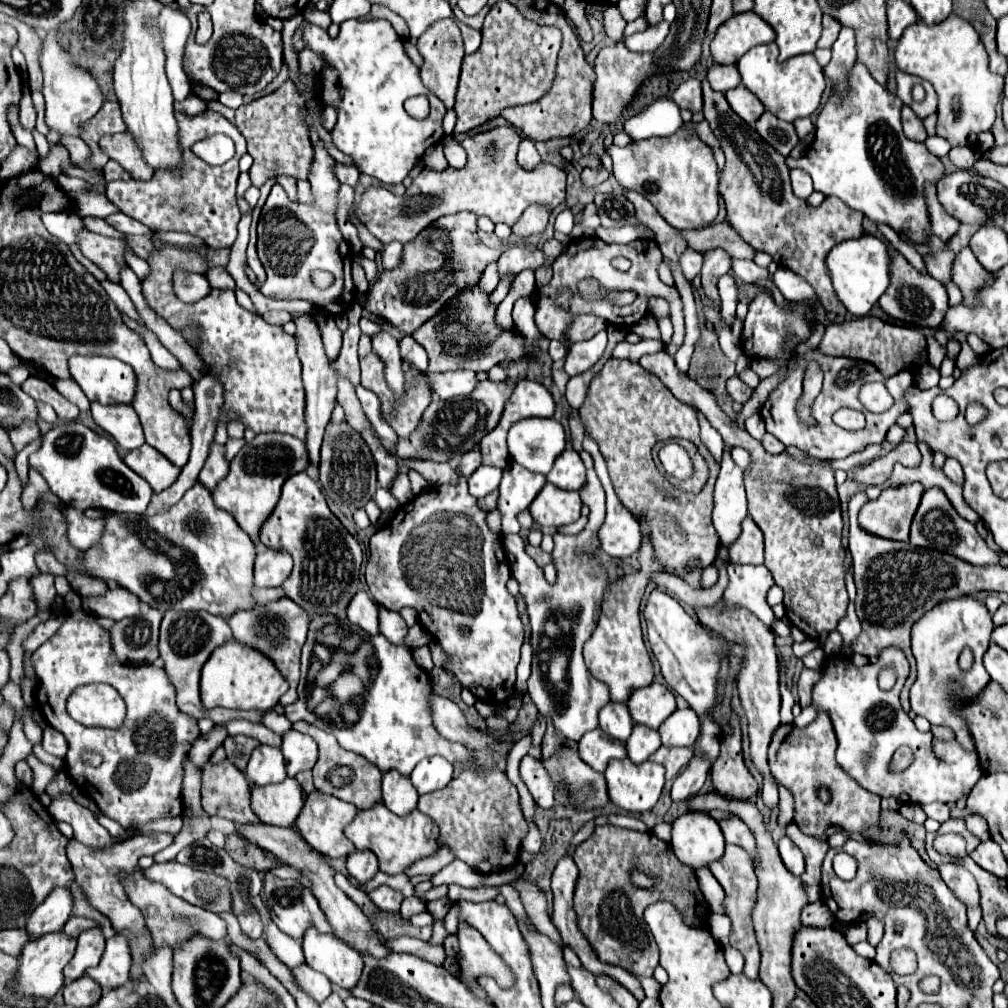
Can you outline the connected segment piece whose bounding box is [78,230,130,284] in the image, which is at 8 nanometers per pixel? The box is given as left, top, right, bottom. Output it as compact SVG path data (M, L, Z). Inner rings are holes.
M84 230L80 234L78 246L88 260L92 260L100 270L108 274L110 282L120 284L120 270L128 266L126 254L130 250L124 240L114 240Z

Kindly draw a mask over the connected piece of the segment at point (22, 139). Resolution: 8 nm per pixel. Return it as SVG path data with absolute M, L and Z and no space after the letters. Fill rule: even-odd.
M12 108L8 114L10 114L8 118L10 118L10 126L12 126L12 134L14 134L16 142L22 144L22 146L26 146L26 148L36 148L32 134L18 120L18 108Z

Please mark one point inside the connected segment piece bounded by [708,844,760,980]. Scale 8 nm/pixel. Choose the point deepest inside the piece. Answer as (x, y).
(734, 871)

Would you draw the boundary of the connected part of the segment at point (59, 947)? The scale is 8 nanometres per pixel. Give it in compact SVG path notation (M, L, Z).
M64 930L44 934L44 936L34 938L32 942L28 942L22 950L20 960L18 960L18 976L14 982L14 992L18 996L52 998L64 986L62 970L72 960L74 950L76 950L76 938L64 934Z

